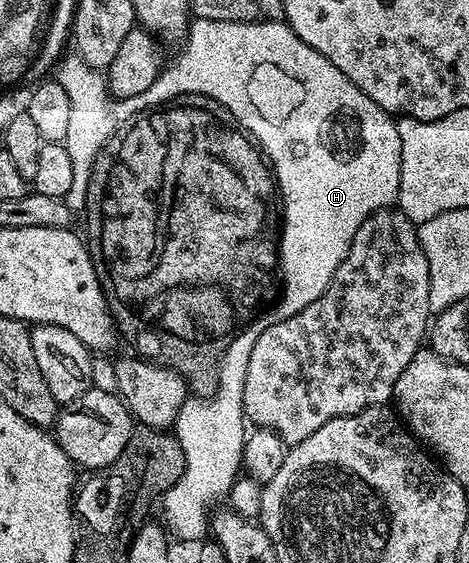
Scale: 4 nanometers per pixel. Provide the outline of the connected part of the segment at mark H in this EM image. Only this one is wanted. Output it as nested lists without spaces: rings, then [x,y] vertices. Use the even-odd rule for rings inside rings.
[[[193,18],[182,46],[184,48],[181,49],[180,56],[177,57],[176,61],[170,67],[165,66],[161,70],[160,76],[156,78],[154,85],[150,85],[150,89],[146,89],[146,93],[138,93],[125,99],[113,97],[108,92],[107,78],[101,72],[87,67],[81,61],[79,55],[75,53],[61,58],[58,64],[58,72],[60,71],[58,82],[62,85],[62,89],[66,89],[66,97],[70,101],[70,129],[66,129],[66,137],[64,138],[63,144],[64,148],[70,153],[71,163],[74,164],[74,181],[70,185],[70,193],[64,195],[63,201],[74,213],[83,212],[88,206],[88,182],[92,176],[92,165],[96,162],[96,156],[107,145],[113,133],[119,131],[121,126],[127,124],[133,117],[139,116],[149,109],[156,109],[161,105],[167,105],[180,95],[205,95],[222,104],[232,114],[232,118],[236,120],[237,124],[263,149],[271,168],[274,170],[274,178],[278,184],[278,191],[282,198],[282,234],[280,236],[278,265],[282,274],[282,283],[284,279],[284,297],[278,300],[272,308],[269,306],[263,313],[257,314],[247,327],[240,328],[235,335],[229,338],[226,353],[220,359],[218,389],[209,399],[189,397],[182,405],[182,409],[178,413],[174,424],[174,434],[182,445],[182,453],[184,454],[184,472],[182,473],[182,477],[178,477],[178,481],[172,488],[165,491],[162,496],[164,515],[168,518],[169,524],[167,523],[167,526],[170,528],[170,531],[170,526],[172,526],[172,531],[178,538],[196,539],[195,541],[200,541],[210,531],[210,512],[208,513],[208,510],[220,498],[223,500],[229,494],[231,487],[242,471],[244,440],[246,438],[246,430],[244,431],[244,427],[246,428],[246,420],[244,418],[244,390],[246,389],[246,368],[250,366],[250,353],[254,350],[254,345],[258,342],[260,334],[266,329],[270,329],[270,325],[278,325],[278,321],[286,321],[286,317],[294,317],[294,313],[302,313],[302,309],[306,309],[306,305],[318,301],[318,297],[322,297],[322,293],[326,293],[326,289],[330,285],[330,281],[334,277],[338,265],[342,265],[342,261],[348,258],[348,250],[350,249],[354,235],[361,228],[366,217],[373,215],[376,211],[387,210],[397,202],[400,196],[401,185],[401,137],[398,136],[398,129],[396,128],[393,116],[381,109],[374,101],[370,101],[370,97],[366,97],[366,93],[362,93],[362,89],[358,89],[358,85],[354,85],[354,81],[350,81],[350,77],[346,77],[346,73],[342,73],[342,69],[338,69],[338,65],[326,61],[326,57],[322,57],[322,53],[318,53],[318,49],[310,49],[310,45],[306,45],[306,41],[302,41],[302,37],[298,37],[298,33],[294,33],[294,29],[290,29],[287,22],[257,21],[254,23],[235,23],[234,21],[210,21],[209,19]]]

